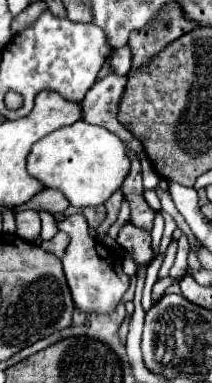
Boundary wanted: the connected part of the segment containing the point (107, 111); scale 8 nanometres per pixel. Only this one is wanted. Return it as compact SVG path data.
M108 74L106 78L98 80L86 92L84 100L80 102L80 106L82 106L82 120L88 122L88 124L98 124L98 126L108 128L110 132L120 136L124 142L128 142L136 150L136 154L140 158L138 142L134 140L132 134L128 134L128 130L116 118L124 90L126 90L126 78L124 76Z

